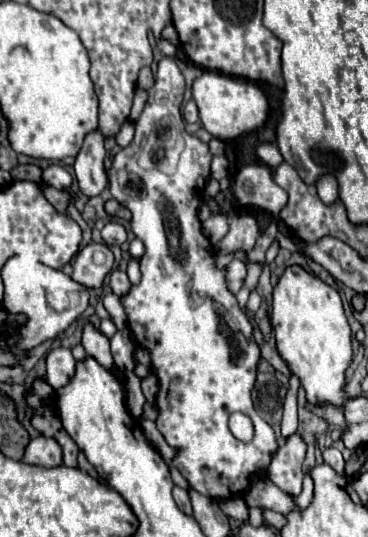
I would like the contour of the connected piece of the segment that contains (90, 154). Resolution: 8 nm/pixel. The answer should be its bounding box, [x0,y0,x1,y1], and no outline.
[74,130,108,196]

